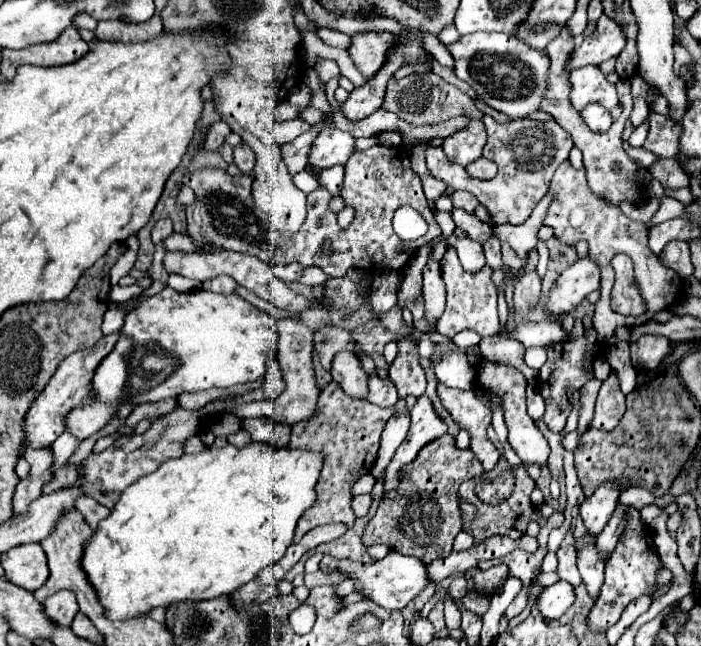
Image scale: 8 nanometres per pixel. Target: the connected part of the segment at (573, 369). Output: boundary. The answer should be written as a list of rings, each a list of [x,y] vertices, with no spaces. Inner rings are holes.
[[[578,339],[578,341],[572,341],[568,347],[570,347],[570,351],[566,353],[564,347],[556,347],[556,343],[548,345],[548,361],[544,363],[544,367],[540,369],[540,375],[538,375],[538,389],[540,389],[540,393],[546,401],[544,421],[552,431],[562,431],[564,429],[566,417],[572,411],[574,389],[580,389],[588,379],[592,379],[592,375],[584,375],[584,371],[582,371],[582,357],[584,357],[586,341]]]

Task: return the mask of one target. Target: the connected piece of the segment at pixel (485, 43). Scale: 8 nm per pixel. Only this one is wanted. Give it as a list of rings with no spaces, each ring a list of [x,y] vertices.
[[[472,33],[460,37],[460,41],[448,45],[448,49],[456,61],[456,75],[470,83],[486,105],[510,119],[524,119],[538,111],[538,103],[548,87],[550,59],[546,51],[534,49],[532,45],[526,45],[526,41],[518,41],[516,37],[502,33]]]

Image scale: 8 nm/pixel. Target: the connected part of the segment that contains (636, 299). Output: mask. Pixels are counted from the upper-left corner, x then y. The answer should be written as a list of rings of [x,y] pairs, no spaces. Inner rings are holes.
[[[616,255],[611,264],[616,271],[616,283],[612,289],[612,309],[616,313],[626,313],[626,315],[646,313],[646,303],[642,301],[640,289],[636,285],[630,257],[628,255]]]

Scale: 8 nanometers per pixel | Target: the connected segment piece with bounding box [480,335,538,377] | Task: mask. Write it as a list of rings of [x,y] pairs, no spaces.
[[[484,337],[480,341],[480,353],[488,361],[498,361],[502,365],[510,365],[518,369],[524,377],[536,377],[538,369],[530,369],[524,363],[524,345],[514,339],[500,337]]]

